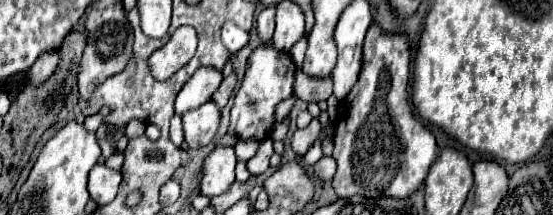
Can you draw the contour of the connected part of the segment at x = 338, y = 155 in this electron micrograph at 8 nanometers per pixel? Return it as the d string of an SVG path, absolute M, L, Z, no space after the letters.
M371 23L365 45L363 45L363 67L361 75L355 83L355 87L349 91L349 95L341 101L343 117L337 121L335 129L335 149L333 159L337 161L337 173L333 177L333 187L339 197L395 197L405 199L409 197L427 177L427 171L431 163L437 157L437 143L435 135L413 115L409 105L409 39L405 33L393 33L387 35L377 23Z

